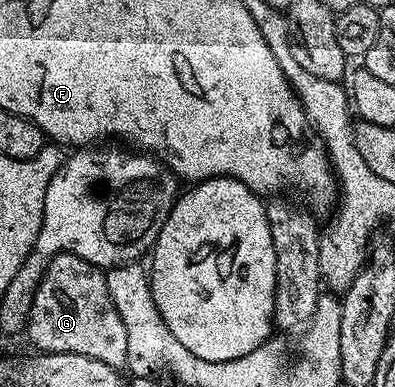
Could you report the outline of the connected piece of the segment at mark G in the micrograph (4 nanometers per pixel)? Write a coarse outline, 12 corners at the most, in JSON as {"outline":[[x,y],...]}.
{"outline":[[53,256],[26,336],[123,369],[126,326],[106,275]]}

